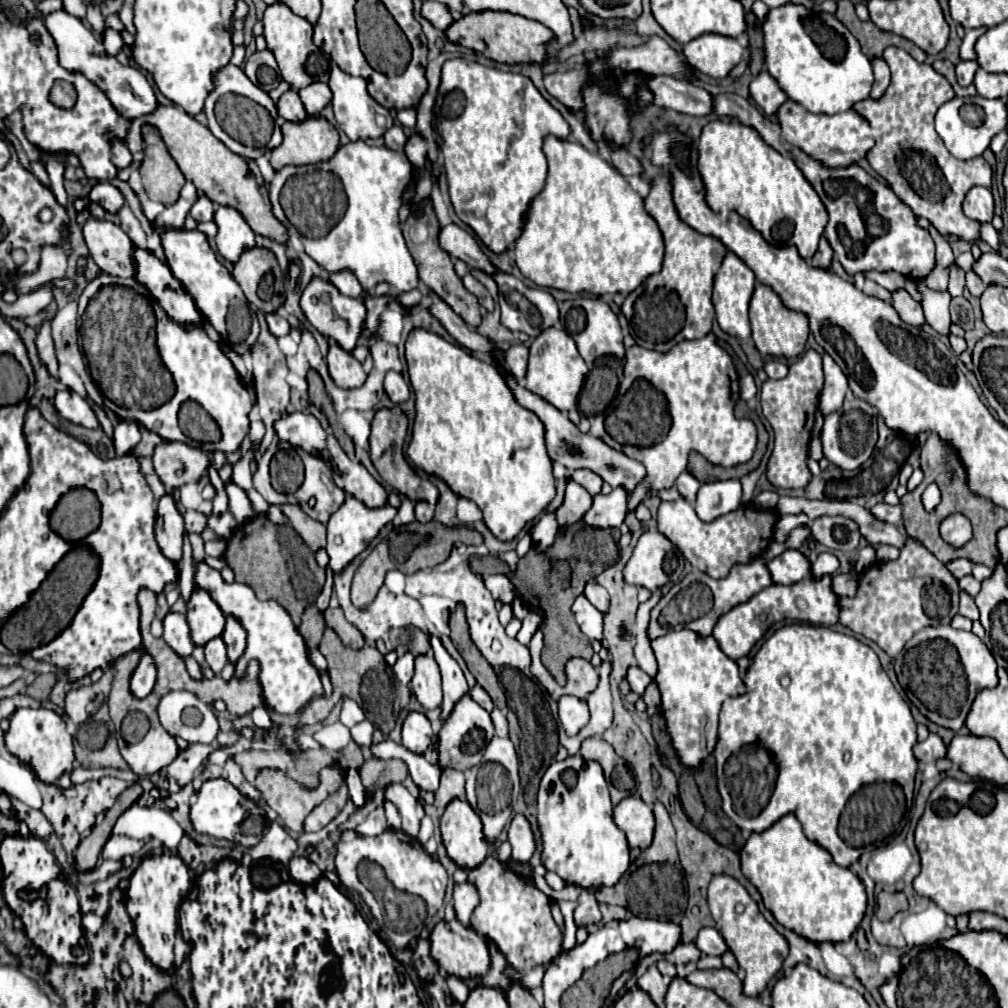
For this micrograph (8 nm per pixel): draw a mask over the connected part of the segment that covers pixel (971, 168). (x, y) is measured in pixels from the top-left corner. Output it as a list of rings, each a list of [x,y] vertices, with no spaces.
[[[888,47],[882,57],[892,71],[888,91],[878,101],[864,99],[854,105],[854,111],[874,129],[876,145],[866,155],[868,163],[918,217],[926,217],[944,237],[956,235],[960,241],[980,241],[980,223],[964,215],[962,201],[974,185],[990,187],[992,169],[984,157],[958,161],[948,153],[944,141],[934,131],[938,107],[956,97],[952,85],[944,75],[936,73],[932,65],[918,63],[900,47]]]

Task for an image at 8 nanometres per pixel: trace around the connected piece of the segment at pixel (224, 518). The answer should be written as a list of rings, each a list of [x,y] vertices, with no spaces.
[[[224,513],[224,515],[220,515],[220,517],[210,515],[210,519],[208,519],[208,527],[214,529],[220,537],[232,537],[236,525],[238,525],[238,523],[236,523],[236,519],[234,519],[232,513]]]

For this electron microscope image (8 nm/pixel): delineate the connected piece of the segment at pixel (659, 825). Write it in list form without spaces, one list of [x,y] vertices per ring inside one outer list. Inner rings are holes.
[[[654,803],[654,817],[656,817],[656,831],[654,831],[654,843],[642,851],[644,863],[666,863],[670,859],[678,859],[676,845],[674,845],[674,827],[670,821],[668,811],[662,803]]]

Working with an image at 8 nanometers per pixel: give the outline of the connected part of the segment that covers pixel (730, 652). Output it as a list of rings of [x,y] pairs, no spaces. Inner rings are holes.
[[[808,575],[806,579],[794,583],[794,585],[770,585],[766,589],[762,589],[760,593],[756,593],[750,601],[736,605],[734,609],[730,609],[726,615],[720,617],[720,621],[714,627],[712,637],[718,641],[720,649],[730,657],[730,659],[740,659],[746,657],[750,653],[750,649],[754,647],[754,643],[758,639],[762,639],[762,635],[772,627],[774,621],[782,621],[782,619],[796,619],[796,621],[804,621],[804,623],[812,623],[812,625],[834,625],[838,623],[838,597],[832,593],[830,589],[832,577],[822,577],[820,581],[814,581],[812,575]]]

